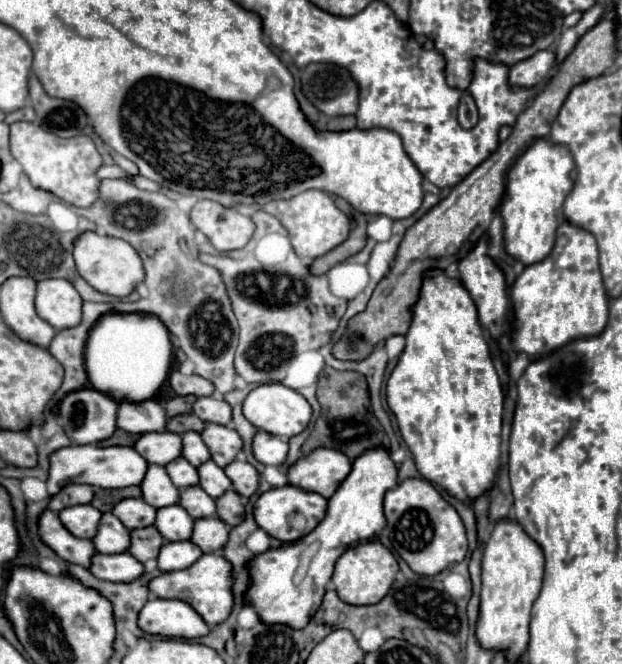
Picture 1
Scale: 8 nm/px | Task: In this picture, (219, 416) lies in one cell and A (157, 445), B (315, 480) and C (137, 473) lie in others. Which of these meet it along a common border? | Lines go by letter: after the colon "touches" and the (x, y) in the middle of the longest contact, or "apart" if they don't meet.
A: apart
B: apart
C: apart

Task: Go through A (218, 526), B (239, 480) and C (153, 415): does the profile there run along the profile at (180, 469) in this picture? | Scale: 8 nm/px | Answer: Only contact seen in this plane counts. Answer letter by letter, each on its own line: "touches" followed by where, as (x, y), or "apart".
A: apart
B: apart
C: apart

